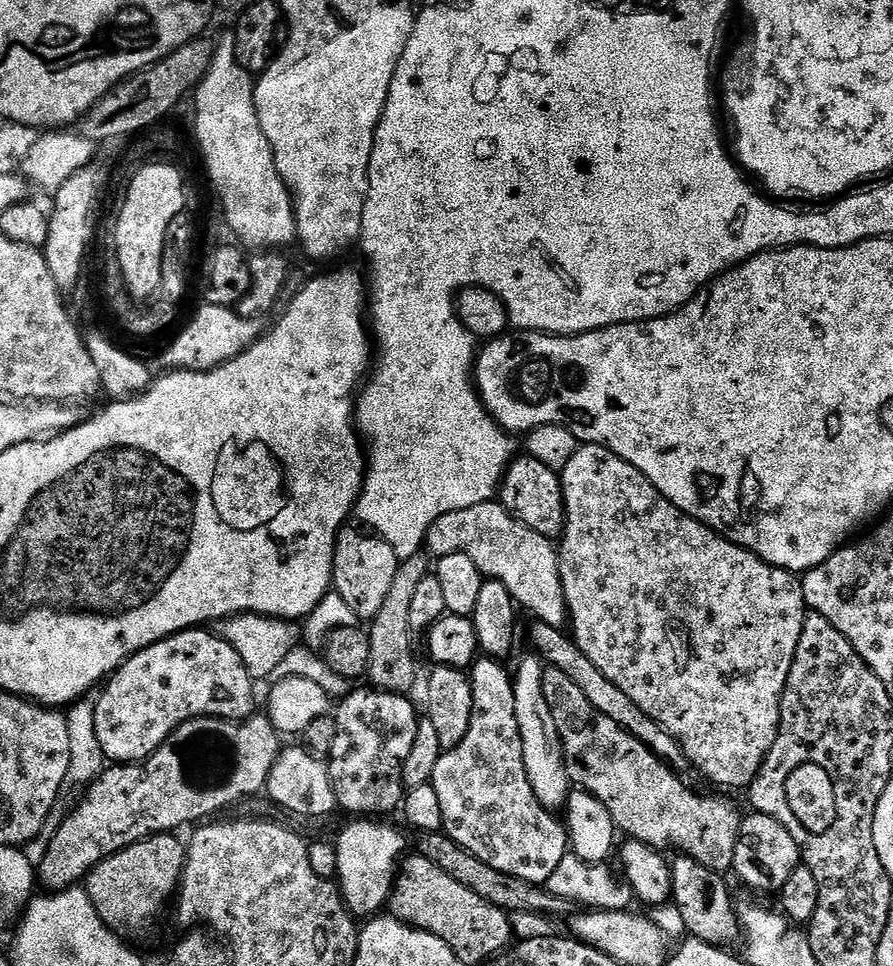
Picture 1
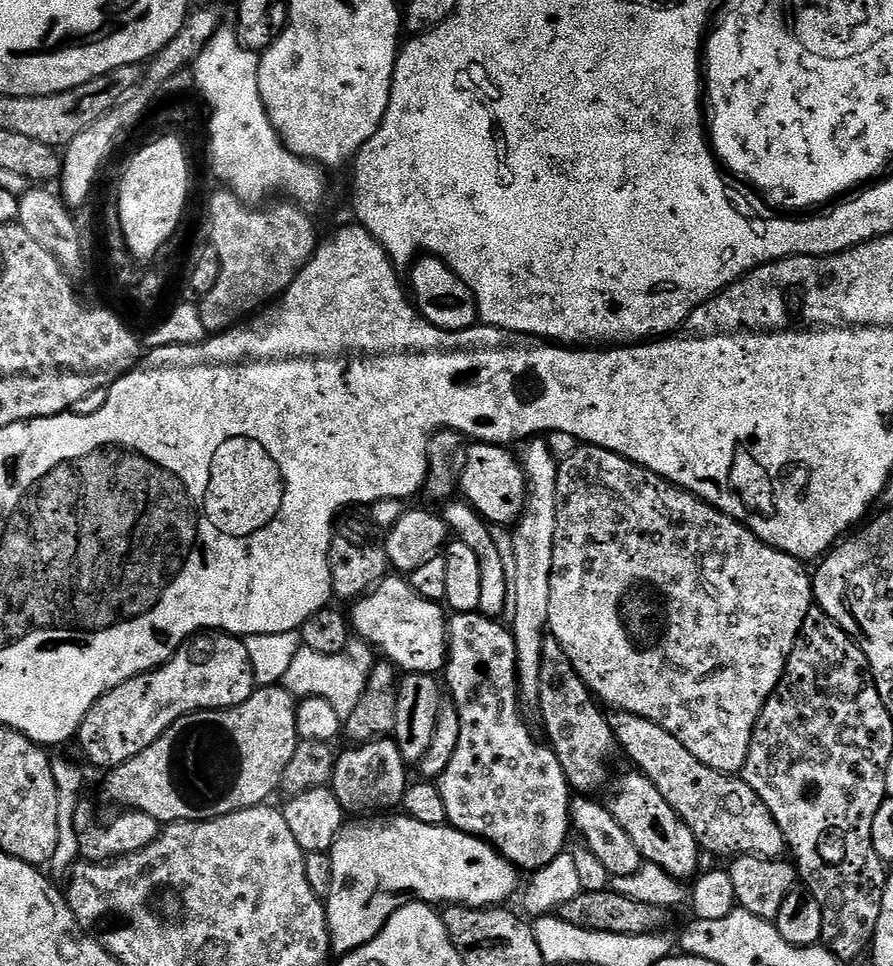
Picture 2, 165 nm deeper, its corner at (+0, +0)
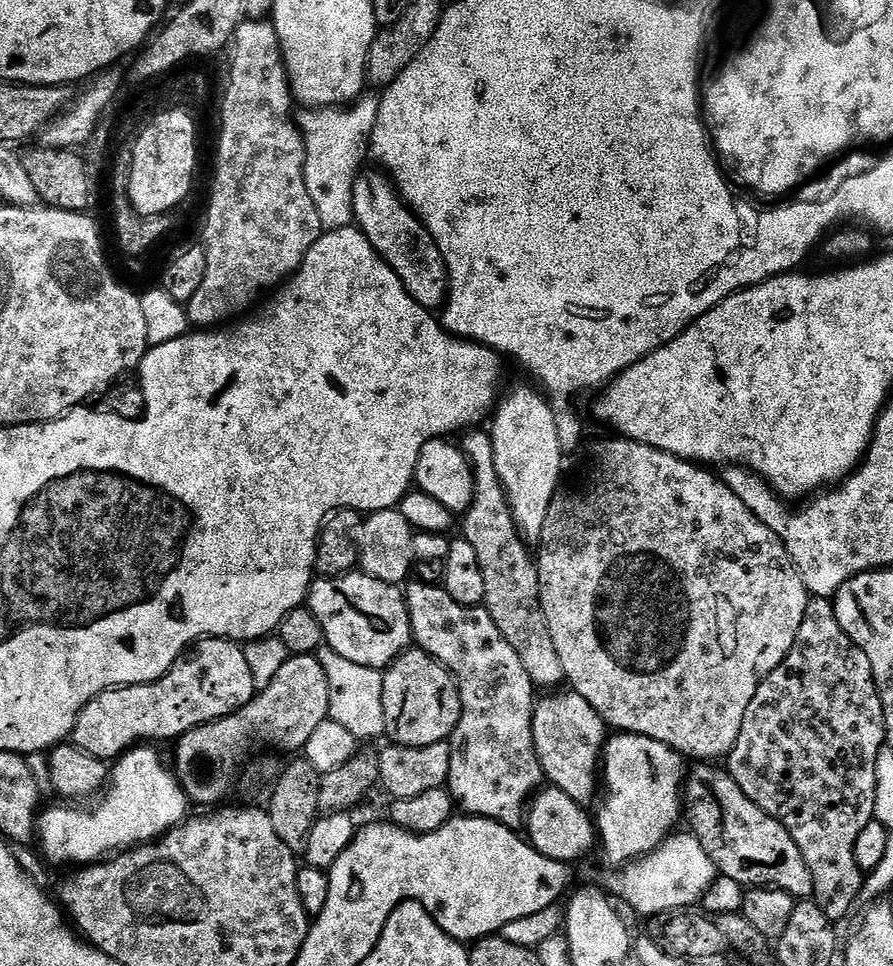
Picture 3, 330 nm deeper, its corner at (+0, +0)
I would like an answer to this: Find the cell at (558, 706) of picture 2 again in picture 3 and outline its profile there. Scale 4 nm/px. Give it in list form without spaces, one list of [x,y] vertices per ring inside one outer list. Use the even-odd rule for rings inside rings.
[[[472,430],[463,437],[465,456],[472,463],[474,474],[474,498],[467,512],[463,513],[464,532],[462,538],[474,546],[478,554],[478,566],[482,566],[482,579],[486,581],[483,607],[487,608],[494,626],[502,630],[502,638],[514,646],[514,654],[522,658],[526,674],[530,674],[533,685],[540,690],[552,690],[565,683],[562,658],[554,650],[554,638],[550,638],[550,626],[540,597],[540,572],[529,545],[518,534],[510,510],[508,495],[494,466],[494,446],[491,435],[484,430]]]

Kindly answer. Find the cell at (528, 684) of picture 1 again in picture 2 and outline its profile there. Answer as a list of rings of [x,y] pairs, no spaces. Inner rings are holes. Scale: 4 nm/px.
[[[532,438],[519,453],[520,466],[528,480],[528,500],[524,512],[516,521],[512,532],[512,556],[514,571],[510,576],[510,631],[516,647],[516,681],[520,684],[519,697],[525,705],[539,705],[542,654],[550,618],[550,574],[554,566],[554,530],[558,530],[558,506],[556,505],[556,469],[558,457],[548,445],[547,439]]]

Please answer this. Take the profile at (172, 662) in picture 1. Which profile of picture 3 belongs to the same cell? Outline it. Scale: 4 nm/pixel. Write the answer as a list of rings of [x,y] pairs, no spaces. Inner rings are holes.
[[[205,638],[191,650],[185,651],[176,661],[176,665],[162,678],[149,684],[128,684],[125,688],[112,688],[98,694],[78,714],[70,740],[77,748],[89,752],[94,758],[112,762],[123,756],[129,748],[145,742],[175,742],[198,726],[226,718],[240,708],[247,708],[257,694],[258,689],[250,675],[250,665],[246,662],[243,647],[237,641],[227,638]]]

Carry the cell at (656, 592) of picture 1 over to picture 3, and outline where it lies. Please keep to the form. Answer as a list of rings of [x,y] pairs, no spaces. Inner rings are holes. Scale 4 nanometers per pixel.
[[[612,439],[616,440],[608,440],[605,444],[593,446],[592,469],[588,472],[589,484],[582,485],[577,492],[557,491],[556,496],[550,502],[550,510],[546,510],[546,523],[542,525],[542,534],[538,545],[540,556],[538,552],[536,568],[540,572],[540,597],[542,598],[542,606],[546,614],[546,622],[550,626],[550,638],[554,638],[554,650],[558,650],[558,658],[562,658],[564,678],[570,685],[571,691],[582,694],[582,698],[586,698],[586,702],[590,702],[590,706],[594,706],[594,710],[598,710],[598,714],[604,719],[605,724],[624,734],[654,738],[658,742],[668,744],[685,758],[693,756],[693,761],[716,762],[719,761],[716,760],[719,756],[720,759],[727,757],[728,753],[734,750],[734,742],[738,742],[738,734],[742,734],[742,718],[746,718],[746,710],[750,710],[750,702],[754,702],[754,694],[758,694],[758,686],[784,661],[786,654],[790,654],[790,650],[798,638],[798,630],[802,626],[802,618],[806,614],[806,606],[808,605],[810,594],[802,582],[800,571],[794,566],[794,562],[784,548],[782,541],[744,505],[742,498],[738,498],[738,494],[734,494],[734,490],[730,490],[719,475],[711,476],[708,473],[711,471],[707,467],[695,462],[679,460],[674,454],[658,450],[654,446],[646,446],[637,440]]]

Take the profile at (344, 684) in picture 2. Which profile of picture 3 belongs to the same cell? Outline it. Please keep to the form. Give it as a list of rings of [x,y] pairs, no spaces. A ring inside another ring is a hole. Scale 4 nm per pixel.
[[[324,645],[316,653],[330,685],[329,719],[345,726],[356,739],[364,742],[385,733],[385,708],[382,706],[383,673],[379,669],[359,666]]]

